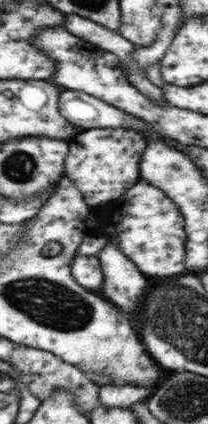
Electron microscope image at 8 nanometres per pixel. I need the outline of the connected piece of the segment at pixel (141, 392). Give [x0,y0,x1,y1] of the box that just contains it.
[98,385,153,408]

